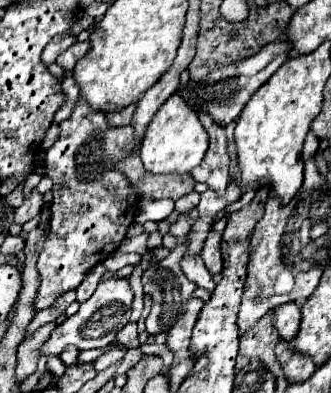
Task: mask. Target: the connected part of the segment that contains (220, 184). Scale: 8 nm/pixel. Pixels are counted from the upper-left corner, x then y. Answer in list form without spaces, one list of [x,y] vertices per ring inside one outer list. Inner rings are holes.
[[[201,118],[201,124],[205,126],[209,134],[209,150],[203,158],[203,162],[191,170],[191,176],[197,182],[205,182],[211,190],[215,190],[219,196],[225,194],[225,188],[229,184],[229,154],[227,154],[227,138],[221,126],[211,122],[211,118]]]

